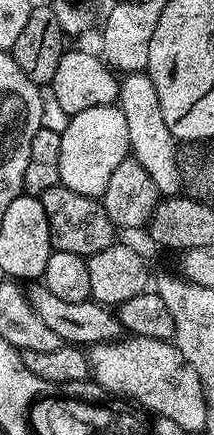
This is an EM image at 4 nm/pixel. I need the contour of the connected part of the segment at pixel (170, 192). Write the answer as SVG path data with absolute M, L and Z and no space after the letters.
M128 74L121 79L118 88L117 105L124 112L124 121L128 123L130 154L152 176L159 195L178 196L182 194L182 181L178 167L178 148L168 124L164 124L164 112L160 112L160 96L156 96L156 84L152 84L150 74Z

